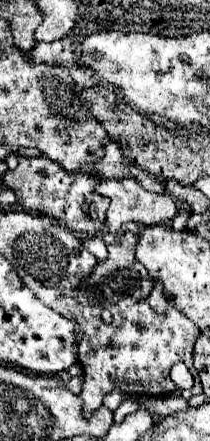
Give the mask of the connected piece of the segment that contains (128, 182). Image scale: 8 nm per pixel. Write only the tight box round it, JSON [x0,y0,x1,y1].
[96,177,176,235]

